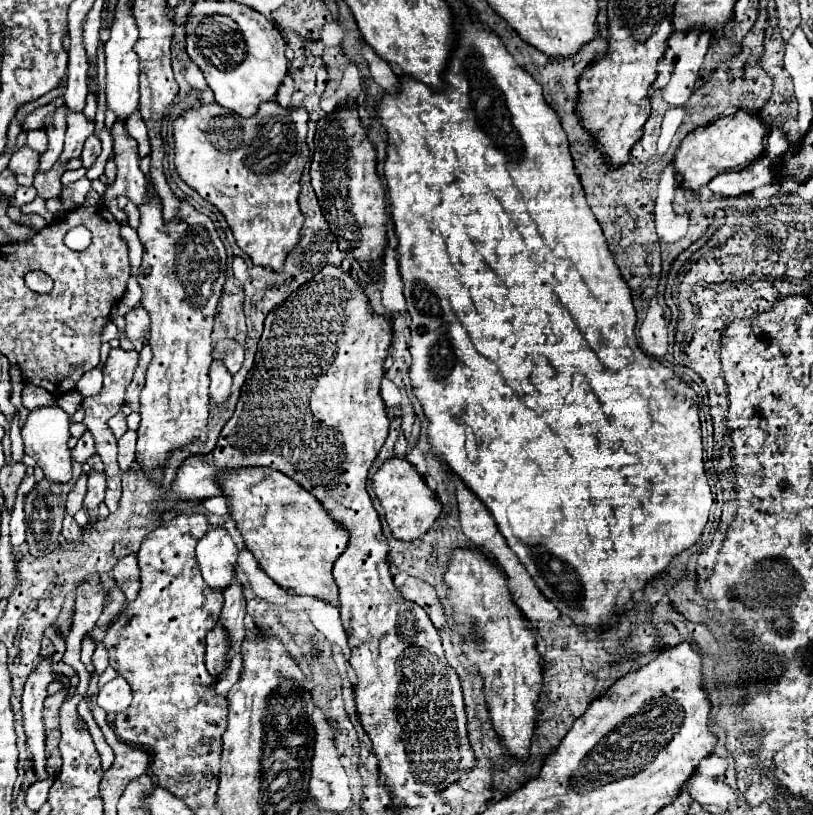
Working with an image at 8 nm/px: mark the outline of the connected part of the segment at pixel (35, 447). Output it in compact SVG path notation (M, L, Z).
M36 408L30 412L26 426L22 428L24 450L28 456L36 460L36 464L44 470L44 478L52 484L66 484L72 480L72 458L70 458L70 416L62 408Z

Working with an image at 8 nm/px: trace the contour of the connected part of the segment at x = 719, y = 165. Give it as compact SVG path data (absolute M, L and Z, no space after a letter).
M738 110L732 116L724 116L704 128L694 130L688 134L676 156L674 156L674 168L682 178L682 184L690 190L698 190L700 186L706 186L716 174L728 172L728 170L744 170L748 164L752 164L756 158L760 158L766 150L764 138L766 138L766 126L760 120L758 114Z

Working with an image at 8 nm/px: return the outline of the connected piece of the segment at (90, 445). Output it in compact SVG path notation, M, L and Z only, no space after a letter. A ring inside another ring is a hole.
M86 432L80 440L78 440L78 444L72 448L72 458L76 460L76 462L80 462L80 464L84 464L90 456L94 456L96 452L94 452L94 440L92 440L92 436L90 436L90 432Z

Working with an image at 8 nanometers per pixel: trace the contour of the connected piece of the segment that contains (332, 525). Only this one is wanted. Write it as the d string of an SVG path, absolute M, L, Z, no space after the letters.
M240 468L230 470L218 476L220 486L224 488L224 496L232 504L232 518L236 528L240 530L246 548L254 554L260 568L282 588L290 588L300 596L314 596L324 602L330 602L338 608L338 586L332 576L332 566L336 558L346 550L348 530L338 524L308 490L304 490L298 482L284 476L282 472L270 468Z

